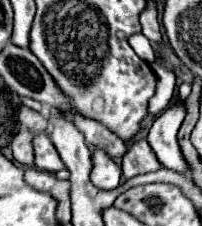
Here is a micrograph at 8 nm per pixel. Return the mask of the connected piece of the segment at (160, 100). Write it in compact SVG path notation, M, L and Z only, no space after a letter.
M158 62L152 64L152 70L154 70L156 78L158 78L158 90L156 90L154 98L150 100L148 112L150 112L150 116L156 116L156 114L160 114L160 112L164 112L168 108L168 104L170 104L170 100L174 96L176 84L174 84L174 74L168 68L160 66Z

